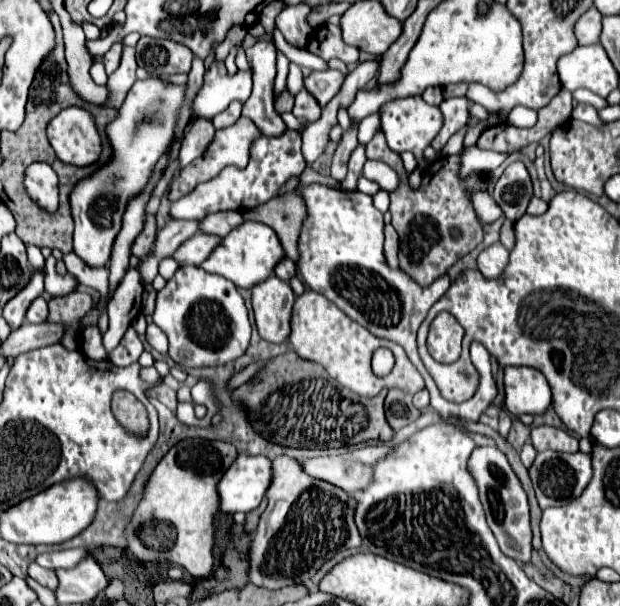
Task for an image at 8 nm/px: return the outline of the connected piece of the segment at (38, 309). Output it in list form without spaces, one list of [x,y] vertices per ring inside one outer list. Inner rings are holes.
[[[36,297],[32,301],[32,307],[26,311],[26,321],[30,323],[44,323],[44,317],[48,313],[48,303],[44,297]]]

